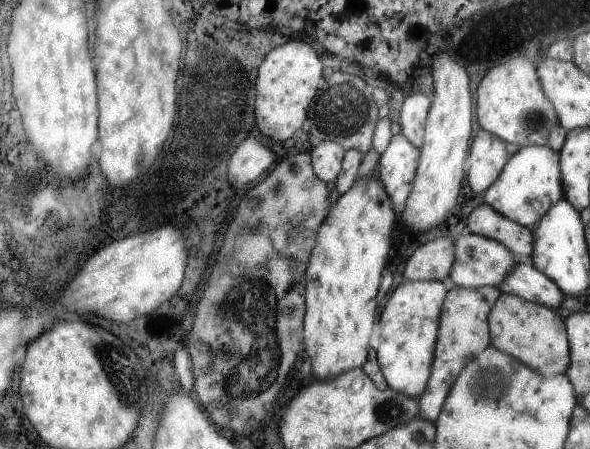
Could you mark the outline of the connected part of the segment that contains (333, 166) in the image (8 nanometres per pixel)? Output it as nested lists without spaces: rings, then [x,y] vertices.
[[[335,141],[314,142],[311,150],[312,166],[316,168],[316,174],[325,183],[335,181],[340,174],[341,163],[344,163],[343,155],[346,149]]]

